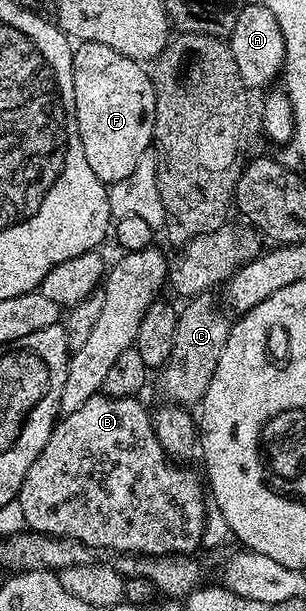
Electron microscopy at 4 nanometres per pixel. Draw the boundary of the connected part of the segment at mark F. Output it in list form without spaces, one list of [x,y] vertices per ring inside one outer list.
[[[78,42],[74,46],[72,60],[72,84],[76,100],[76,120],[80,132],[80,144],[84,144],[84,157],[92,172],[101,182],[107,184],[124,180],[136,168],[140,156],[151,149],[154,141],[154,113],[156,112],[156,92],[147,67],[143,63],[132,60],[116,48],[108,48],[108,44],[95,42]]]

